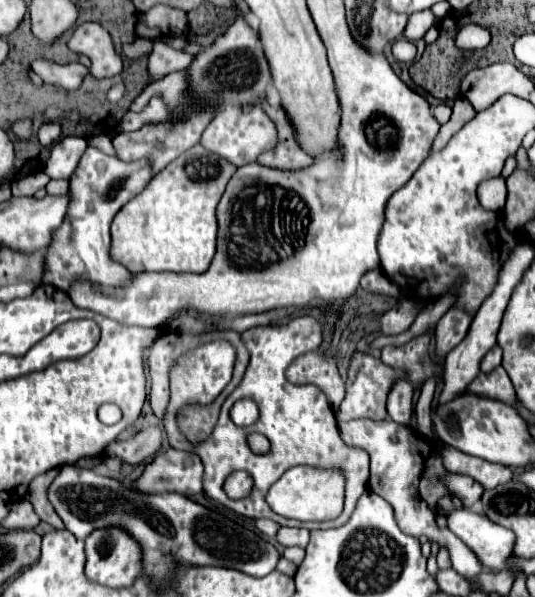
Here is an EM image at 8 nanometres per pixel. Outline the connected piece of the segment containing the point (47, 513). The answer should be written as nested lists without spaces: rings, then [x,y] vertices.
[[[51,469],[39,477],[35,477],[29,485],[29,493],[27,493],[27,501],[31,501],[35,513],[39,515],[41,521],[47,521],[49,525],[53,525],[55,529],[63,529],[63,521],[57,517],[57,513],[53,511],[53,507],[49,505],[47,497],[45,497],[45,489],[49,487],[49,481],[53,481],[53,477],[57,475],[57,469]]]

